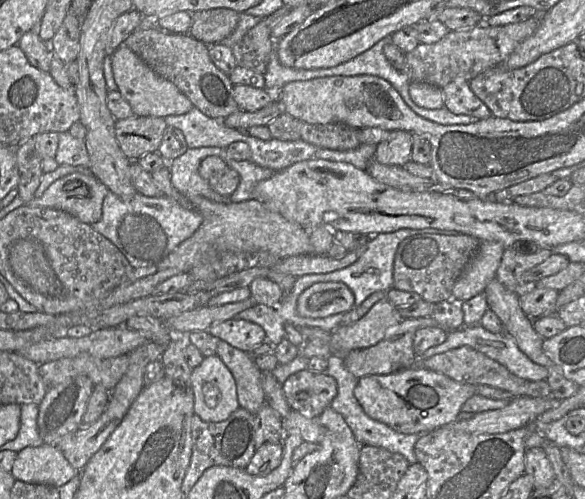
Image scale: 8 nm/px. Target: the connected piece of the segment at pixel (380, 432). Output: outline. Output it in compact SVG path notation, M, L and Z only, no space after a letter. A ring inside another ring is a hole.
M329 355L327 361L328 366L325 373L334 378L337 383L337 394L332 400L330 407L342 416L360 446L383 448L390 452L403 455L410 464L417 463L414 454L414 445L421 434L400 433L393 430L388 425L370 418L364 412L354 396L354 388L357 384L358 378L346 369L342 357L339 355Z

